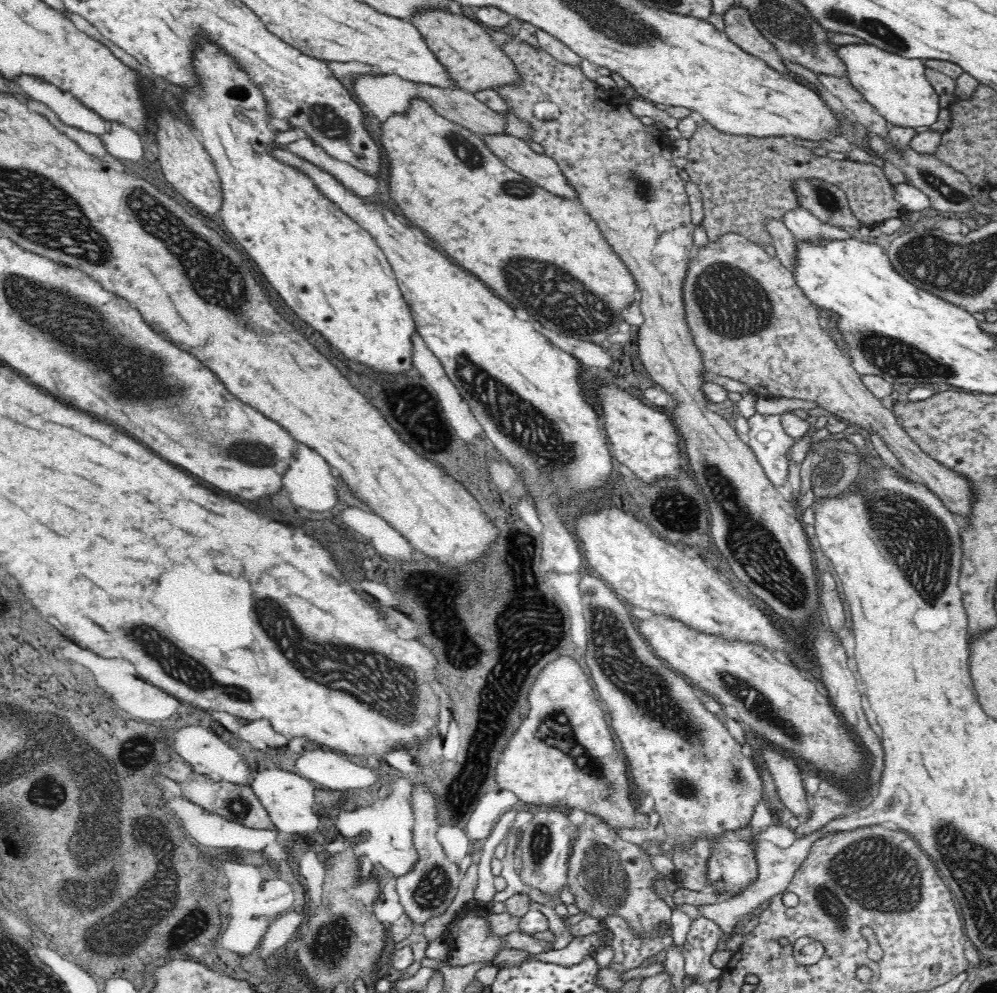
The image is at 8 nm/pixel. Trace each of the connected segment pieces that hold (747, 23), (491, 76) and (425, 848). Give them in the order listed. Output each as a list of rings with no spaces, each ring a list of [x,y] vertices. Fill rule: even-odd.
[[[732,8],[724,17],[724,32],[729,40],[736,44],[744,53],[751,54],[763,60],[770,68],[784,75],[787,73],[786,64],[779,51],[760,35],[754,26],[747,10]]]
[[[432,10],[416,14],[412,21],[425,36],[426,43],[434,51],[438,61],[448,69],[457,88],[467,92],[494,90],[506,86],[520,86],[522,75],[514,65],[512,58],[506,55],[502,46],[498,46],[482,24],[477,24],[464,15]]]
[[[416,784],[412,788],[410,796],[412,814],[414,814],[414,830],[412,830],[412,846],[416,851],[414,866],[404,874],[396,878],[396,891],[400,894],[400,903],[405,913],[412,918],[421,929],[426,921],[432,917],[443,914],[452,904],[463,878],[460,866],[454,859],[448,857],[442,843],[438,841],[438,794],[428,784]]]

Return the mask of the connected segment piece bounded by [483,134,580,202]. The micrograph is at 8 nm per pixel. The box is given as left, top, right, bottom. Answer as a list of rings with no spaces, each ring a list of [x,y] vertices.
[[[508,134],[496,136],[483,135],[484,142],[495,155],[502,159],[512,170],[540,184],[554,196],[578,202],[578,191],[569,183],[569,179],[560,169],[556,159],[546,153],[538,154],[528,146],[528,142]]]

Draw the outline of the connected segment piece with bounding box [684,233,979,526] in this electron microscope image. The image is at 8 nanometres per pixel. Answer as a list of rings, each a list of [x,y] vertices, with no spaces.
[[[734,233],[724,234],[724,236],[718,238],[716,242],[708,242],[704,248],[697,248],[693,258],[690,258],[688,276],[686,276],[686,284],[684,284],[684,301],[686,301],[688,325],[690,325],[690,329],[692,329],[692,335],[694,335],[696,345],[698,345],[698,347],[702,349],[702,353],[704,353],[704,367],[706,367],[708,372],[717,374],[718,376],[726,376],[726,378],[732,378],[738,382],[750,383],[750,387],[753,388],[756,395],[764,398],[785,397],[788,399],[795,398],[816,402],[822,408],[835,415],[836,418],[842,421],[846,420],[846,424],[857,425],[865,430],[874,429],[874,431],[878,431],[878,433],[882,435],[882,438],[886,440],[890,450],[898,456],[900,463],[914,473],[916,478],[918,478],[922,484],[926,485],[929,491],[934,493],[935,496],[942,501],[942,504],[952,512],[952,515],[956,516],[960,522],[963,522],[963,526],[965,526],[966,521],[973,516],[972,510],[974,510],[974,504],[976,504],[976,491],[979,490],[974,490],[972,479],[968,479],[966,475],[958,473],[958,471],[952,470],[950,467],[946,467],[946,465],[940,463],[938,459],[932,458],[932,456],[922,451],[921,447],[910,438],[910,435],[906,433],[901,424],[898,423],[898,418],[890,408],[889,403],[875,398],[874,394],[862,381],[861,374],[852,366],[852,360],[839,348],[835,340],[827,332],[827,329],[822,324],[819,312],[814,304],[812,304],[812,301],[806,296],[802,287],[796,282],[794,273],[790,269],[787,269],[776,256],[770,256],[758,243],[752,242],[742,235]]]

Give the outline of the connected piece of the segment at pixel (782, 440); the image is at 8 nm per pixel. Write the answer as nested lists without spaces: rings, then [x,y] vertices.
[[[755,413],[748,419],[749,424],[749,444],[751,450],[757,455],[758,462],[762,465],[767,477],[772,481],[772,484],[776,487],[786,486],[786,478],[788,478],[788,472],[790,472],[790,466],[788,466],[788,451],[795,445],[798,440],[802,440],[800,437],[792,437],[784,431],[781,424],[781,415],[768,414],[762,415]]]

